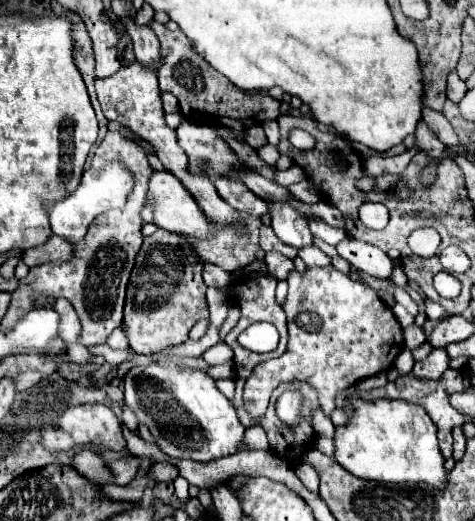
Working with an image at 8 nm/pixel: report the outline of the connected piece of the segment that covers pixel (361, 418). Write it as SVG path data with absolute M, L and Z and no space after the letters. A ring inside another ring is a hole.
M378 399L376 403L368 401L354 401L354 415L346 427L336 427L336 461L350 471L352 475L366 479L366 481L380 481L380 483L428 483L436 489L444 487L446 483L446 467L444 457L438 447L436 425L428 417L428 413L420 405L412 405L408 401L388 401Z

